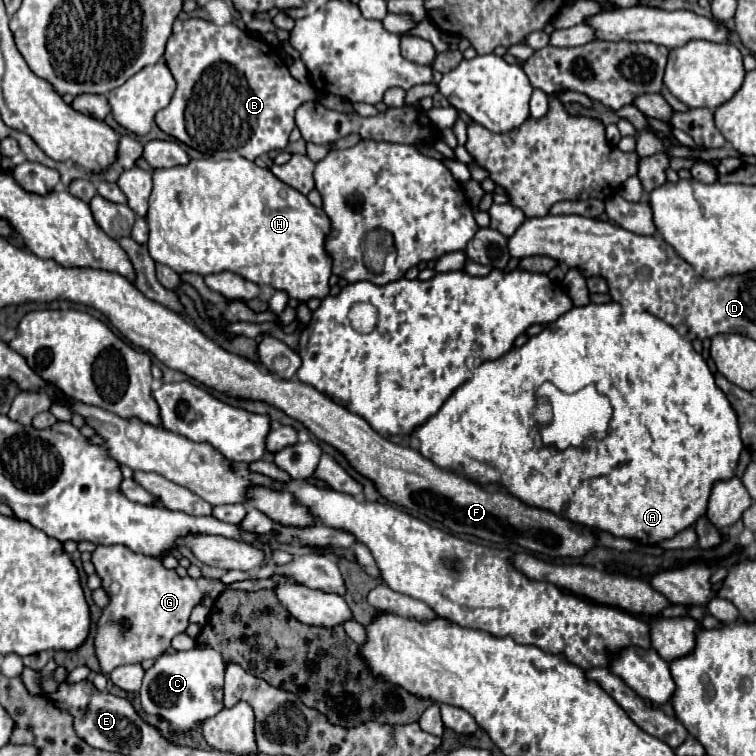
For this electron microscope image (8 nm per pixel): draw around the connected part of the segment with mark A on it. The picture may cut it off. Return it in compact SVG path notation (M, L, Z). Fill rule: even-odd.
M616 301L600 303L600 305L598 303L588 303L588 305L582 305L582 307L572 307L568 313L560 315L554 323L550 323L546 329L542 329L538 335L530 337L522 347L510 349L500 359L484 361L482 365L478 365L472 373L472 379L468 379L464 385L460 385L444 401L444 405L440 407L440 411L436 415L432 415L424 425L420 425L414 431L414 437L420 441L420 453L424 457L428 457L430 461L434 461L442 469L452 469L452 471L456 471L456 473L460 473L460 475L464 475L472 481L478 481L478 483L498 483L498 485L506 487L514 497L518 497L526 505L532 505L532 507L538 507L538 509L548 509L548 511L552 511L552 513L556 513L556 515L560 515L568 521L588 525L588 527L596 527L596 529L608 531L616 537L640 539L644 543L660 543L664 539L674 537L678 531L694 525L696 519L706 513L706 505L708 505L712 485L716 481L734 477L734 469L738 465L738 457L740 457L740 451L742 451L736 413L730 407L726 395L716 387L714 375L710 373L704 357L700 353L696 353L692 349L692 345L684 337L680 337L678 331L672 329L668 323L660 321L658 317L654 317L646 311L630 311ZM544 381L554 383L564 393L576 393L582 387L594 383L596 389L600 389L600 393L604 393L610 399L610 405L612 405L612 421L608 425L608 435L600 441L596 441L594 437L586 437L582 447L568 447L564 451L546 447L542 443L540 429L544 425L548 425L548 421L552 421L552 407L548 405L548 401L544 401L544 397L536 397L536 389Z

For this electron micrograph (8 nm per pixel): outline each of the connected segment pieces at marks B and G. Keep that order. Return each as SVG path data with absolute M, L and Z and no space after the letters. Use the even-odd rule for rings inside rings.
M196 17L182 21L182 31L168 39L164 59L178 87L170 105L156 113L156 125L176 141L186 143L188 147L214 159L246 157L254 161L268 151L282 151L288 145L290 131L296 127L294 111L304 101L318 99L314 87L302 85L290 75L276 47L262 41L254 33L238 29L234 23L214 25L212 21Z
M98 545L92 553L92 563L96 567L96 573L102 577L102 587L110 595L110 605L104 609L98 621L94 639L102 673L110 673L118 665L160 657L170 647L172 637L186 631L190 623L188 617L204 595L212 595L216 599L228 587L248 591L276 587L276 581L272 577L258 581L240 581L234 585L224 585L218 579L208 581L204 577L182 579L176 571L166 569L162 561L132 553L124 545ZM124 621L128 621L128 627L124 627Z

